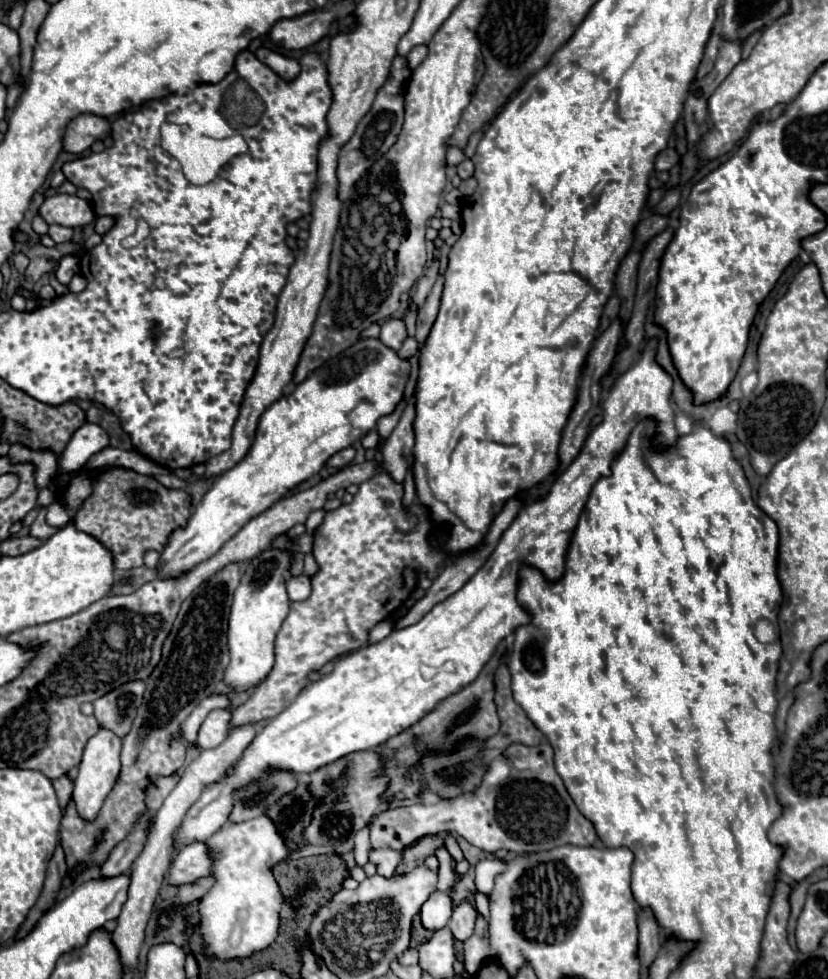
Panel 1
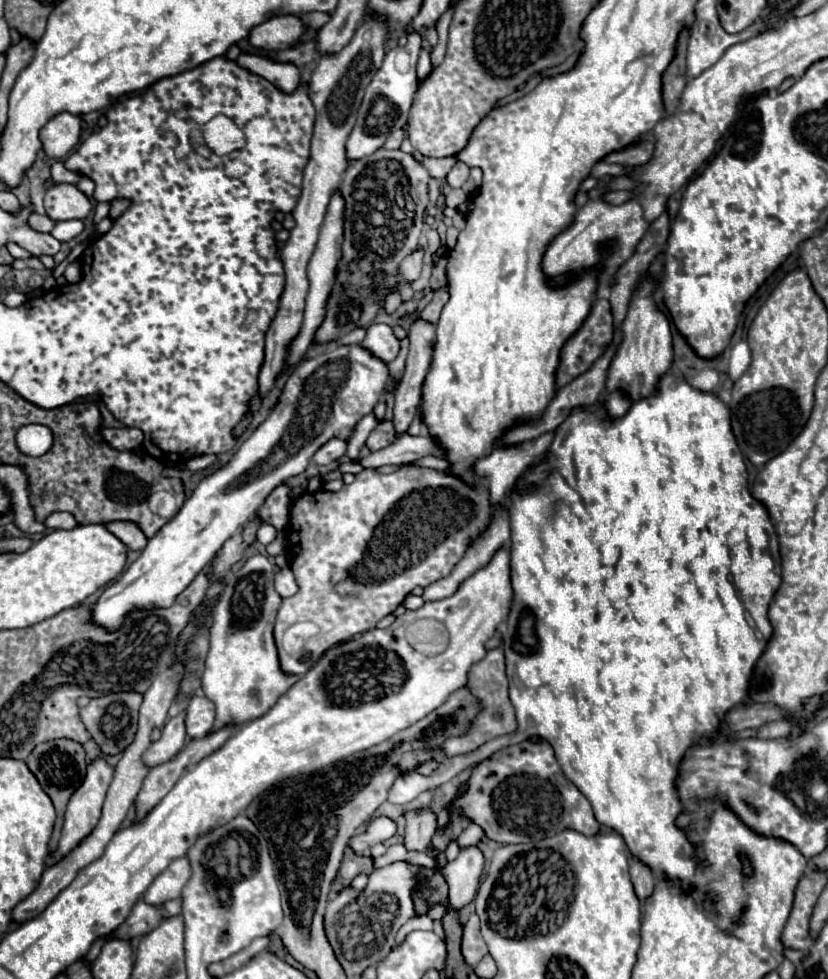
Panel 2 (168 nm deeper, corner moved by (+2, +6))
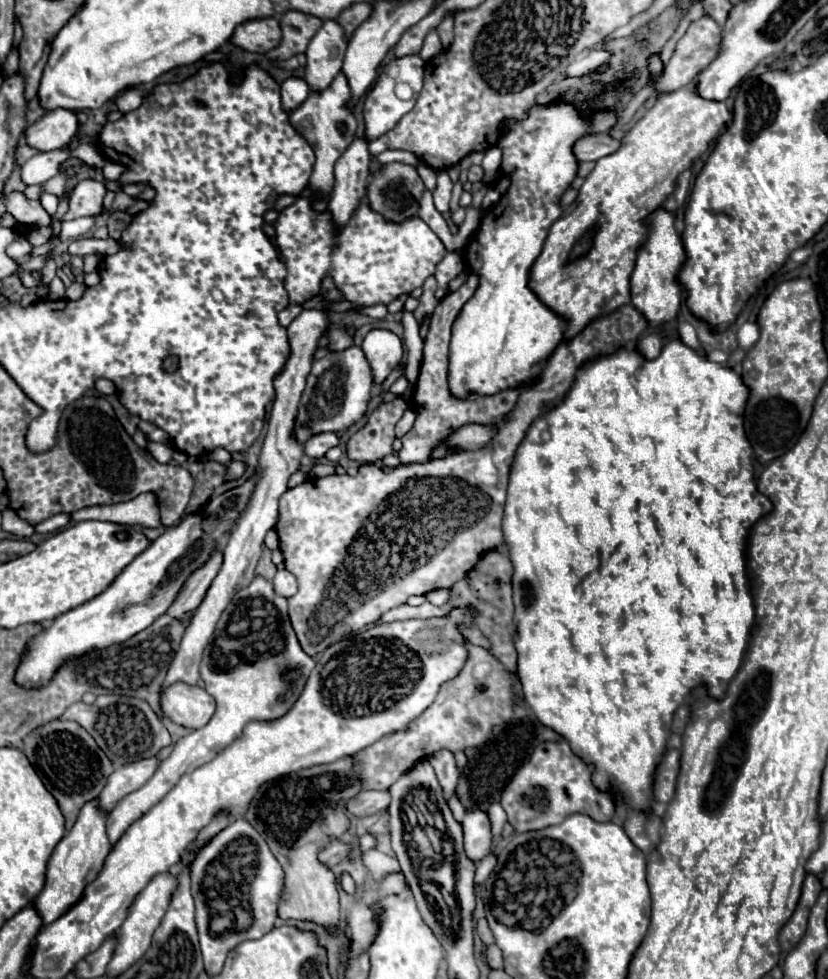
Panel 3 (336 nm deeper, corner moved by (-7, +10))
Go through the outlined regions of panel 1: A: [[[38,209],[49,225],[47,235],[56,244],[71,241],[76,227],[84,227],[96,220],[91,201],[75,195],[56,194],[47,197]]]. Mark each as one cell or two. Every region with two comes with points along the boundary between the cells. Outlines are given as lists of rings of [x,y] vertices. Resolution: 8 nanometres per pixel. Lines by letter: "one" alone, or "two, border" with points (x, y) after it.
A: two, border (49, 225), (61, 224), (69, 226), (73, 230)

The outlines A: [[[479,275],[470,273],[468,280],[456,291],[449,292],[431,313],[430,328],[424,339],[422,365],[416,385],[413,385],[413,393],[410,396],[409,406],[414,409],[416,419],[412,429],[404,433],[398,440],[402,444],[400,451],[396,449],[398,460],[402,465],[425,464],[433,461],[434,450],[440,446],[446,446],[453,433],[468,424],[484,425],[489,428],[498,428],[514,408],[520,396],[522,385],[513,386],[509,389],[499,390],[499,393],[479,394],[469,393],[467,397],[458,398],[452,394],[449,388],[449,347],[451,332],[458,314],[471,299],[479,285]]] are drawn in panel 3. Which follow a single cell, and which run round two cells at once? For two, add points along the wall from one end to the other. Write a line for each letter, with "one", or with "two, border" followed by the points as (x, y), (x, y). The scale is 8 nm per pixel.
A: one

